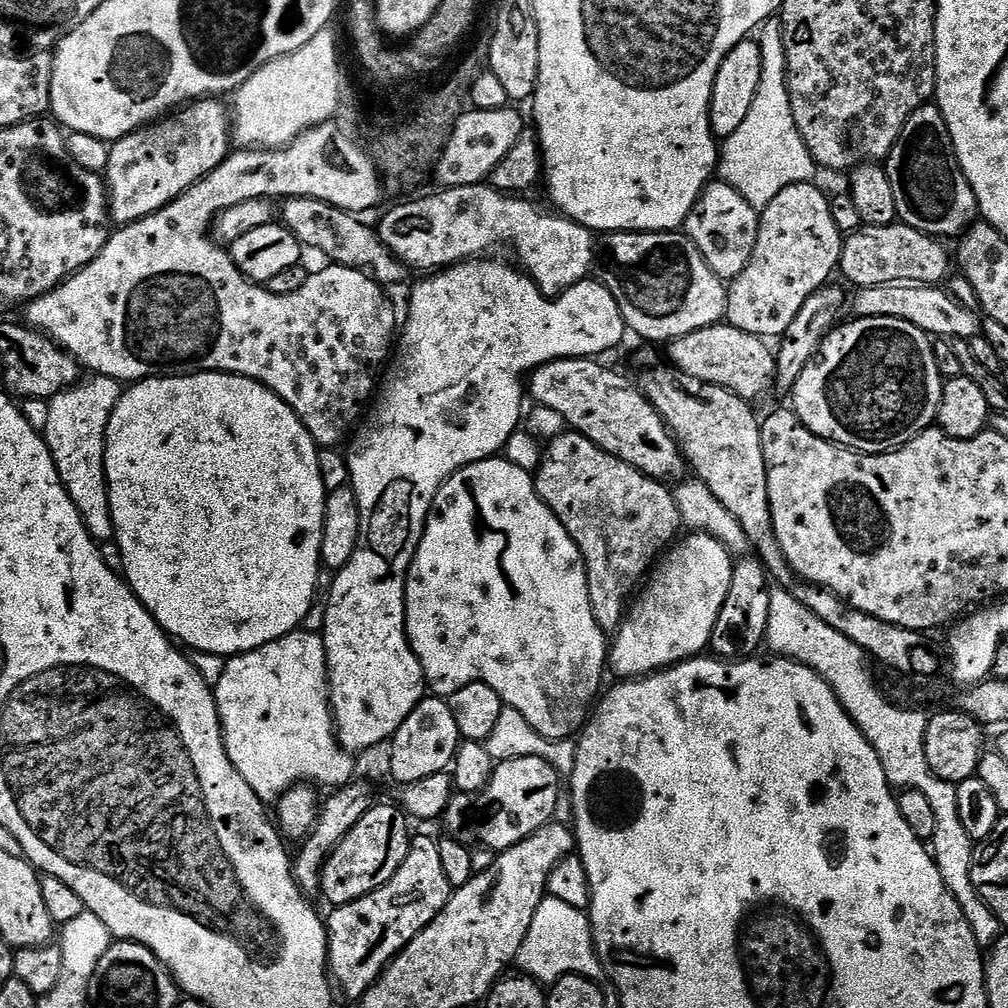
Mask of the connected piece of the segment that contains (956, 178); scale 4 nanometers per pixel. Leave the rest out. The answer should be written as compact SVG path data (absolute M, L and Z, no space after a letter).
M926 103L910 114L906 126L902 126L898 142L890 150L886 171L894 189L894 206L899 223L937 238L959 237L977 223L974 190L962 174L950 130L946 130L946 122L935 103Z

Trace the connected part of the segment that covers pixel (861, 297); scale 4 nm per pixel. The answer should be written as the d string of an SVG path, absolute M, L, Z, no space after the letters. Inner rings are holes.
M901 282L899 284L883 284L882 286L870 286L869 288L859 289L855 293L856 297L851 297L850 308L852 308L857 317L865 316L866 318L902 318L918 330L928 333L932 338L943 338L946 341L953 340L973 340L976 336L981 335L982 320L973 309L962 306L952 297L951 291L945 290L940 286L931 284L914 284L911 282Z

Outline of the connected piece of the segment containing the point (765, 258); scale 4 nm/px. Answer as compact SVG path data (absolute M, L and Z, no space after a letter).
M812 182L786 186L760 212L754 254L746 270L727 285L726 320L738 330L761 338L783 336L790 322L798 318L798 310L839 269L845 237L834 224L829 197L824 197L823 190L816 186Z

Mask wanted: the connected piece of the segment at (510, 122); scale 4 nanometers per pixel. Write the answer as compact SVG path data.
M515 107L499 108L498 110L465 111L457 120L450 134L450 140L440 152L436 161L436 176L444 188L457 188L471 184L485 183L492 171L510 154L514 142L524 133L526 121L514 110Z

